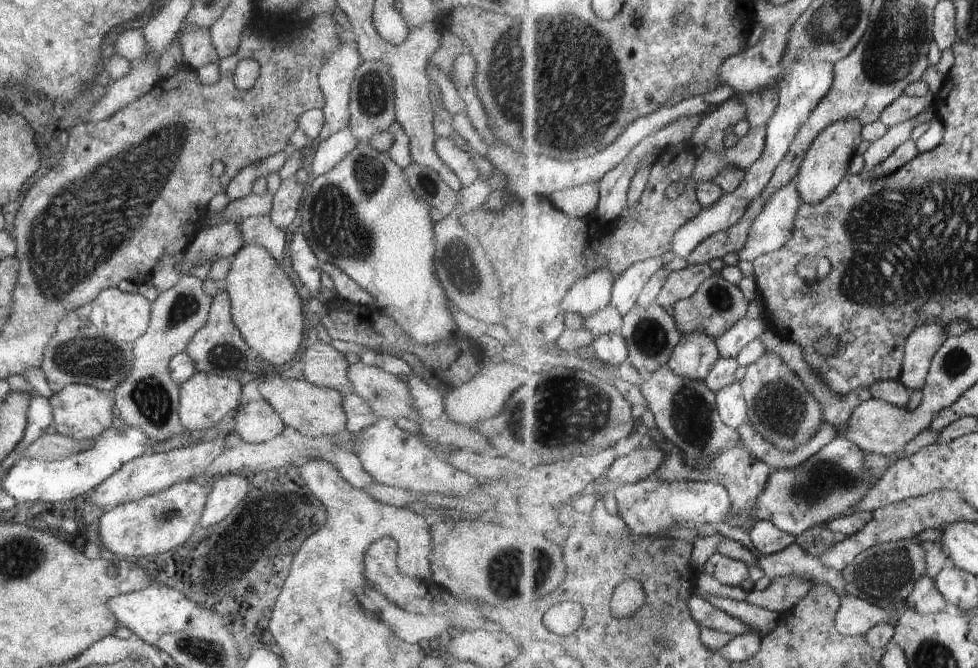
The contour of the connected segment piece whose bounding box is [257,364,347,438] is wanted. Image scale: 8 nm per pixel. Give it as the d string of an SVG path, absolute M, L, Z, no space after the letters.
M266 364L264 368L265 371L262 372L264 382L257 384L259 394L272 405L278 416L281 416L284 425L310 438L340 435L347 430L346 412L344 412L342 395L339 392L331 388L312 386L304 379L280 378L276 372L269 373Z

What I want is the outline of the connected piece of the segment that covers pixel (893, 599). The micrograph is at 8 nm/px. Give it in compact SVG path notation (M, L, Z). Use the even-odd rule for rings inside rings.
M901 540L878 544L874 548L862 552L850 566L843 571L848 594L862 598L884 608L884 610L906 610L908 608L906 598L914 592L918 580L928 574L928 560L926 560L926 548L921 541Z

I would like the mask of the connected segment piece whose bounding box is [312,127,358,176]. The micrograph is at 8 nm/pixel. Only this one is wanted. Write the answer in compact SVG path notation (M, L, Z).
M350 127L346 130L336 132L323 140L312 158L312 170L316 176L330 172L337 164L340 164L347 154L350 154L358 144L358 138L350 132Z

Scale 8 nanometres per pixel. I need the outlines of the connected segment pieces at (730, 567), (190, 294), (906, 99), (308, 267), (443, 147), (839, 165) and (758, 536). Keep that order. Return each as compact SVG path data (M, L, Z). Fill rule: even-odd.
M714 553L704 566L706 573L724 585L742 587L749 584L750 566L746 562Z
M184 275L180 282L160 292L150 303L151 317L146 332L134 342L134 364L124 382L114 388L115 416L124 424L142 428L148 438L162 442L184 428L179 419L179 386L170 380L168 362L182 353L192 337L206 324L213 297L203 289L201 280Z
M932 91L928 96L923 97L904 94L892 106L886 108L881 121L891 129L898 126L898 124L902 124L902 122L914 120L916 116L920 116L922 112L926 112L926 110L930 110L932 106L935 106L935 95Z
M299 230L293 236L290 245L290 256L292 256L292 264L294 272L297 272L298 278L303 282L304 286L308 288L309 294L315 299L320 298L320 274L322 274L322 263L316 258L316 254L304 234Z
M436 136L434 138L434 150L440 160L450 168L458 177L464 187L470 186L478 180L476 164L470 157L454 144L451 138Z
M841 120L826 128L813 142L813 147L810 148L799 175L798 190L802 194L803 202L820 204L820 202L824 202L824 198L830 198L838 190L850 172L858 146L864 142L862 128L863 126L858 120Z
M760 521L750 533L753 544L763 555L782 552L797 542L794 534L780 530L772 521Z

